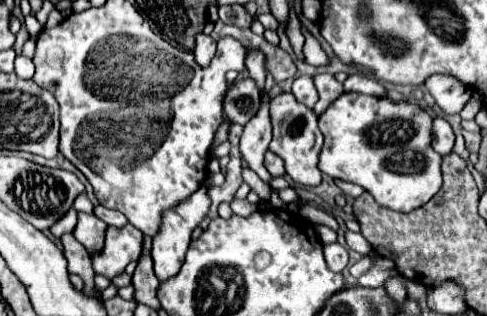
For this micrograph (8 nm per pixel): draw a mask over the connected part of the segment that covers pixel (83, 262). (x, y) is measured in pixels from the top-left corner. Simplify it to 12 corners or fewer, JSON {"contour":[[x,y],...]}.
{"contour":[[64,234],[68,270],[84,280],[84,292],[96,300],[102,294],[94,284],[92,260],[86,248]]}

